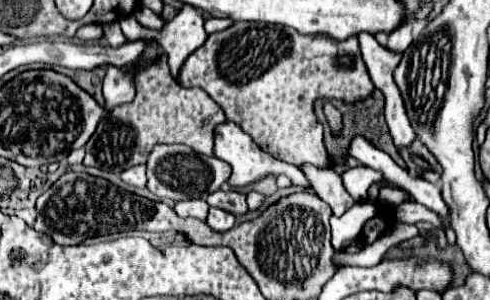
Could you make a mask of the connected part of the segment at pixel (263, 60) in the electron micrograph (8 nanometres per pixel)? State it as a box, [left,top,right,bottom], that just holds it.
[178,21,374,169]

